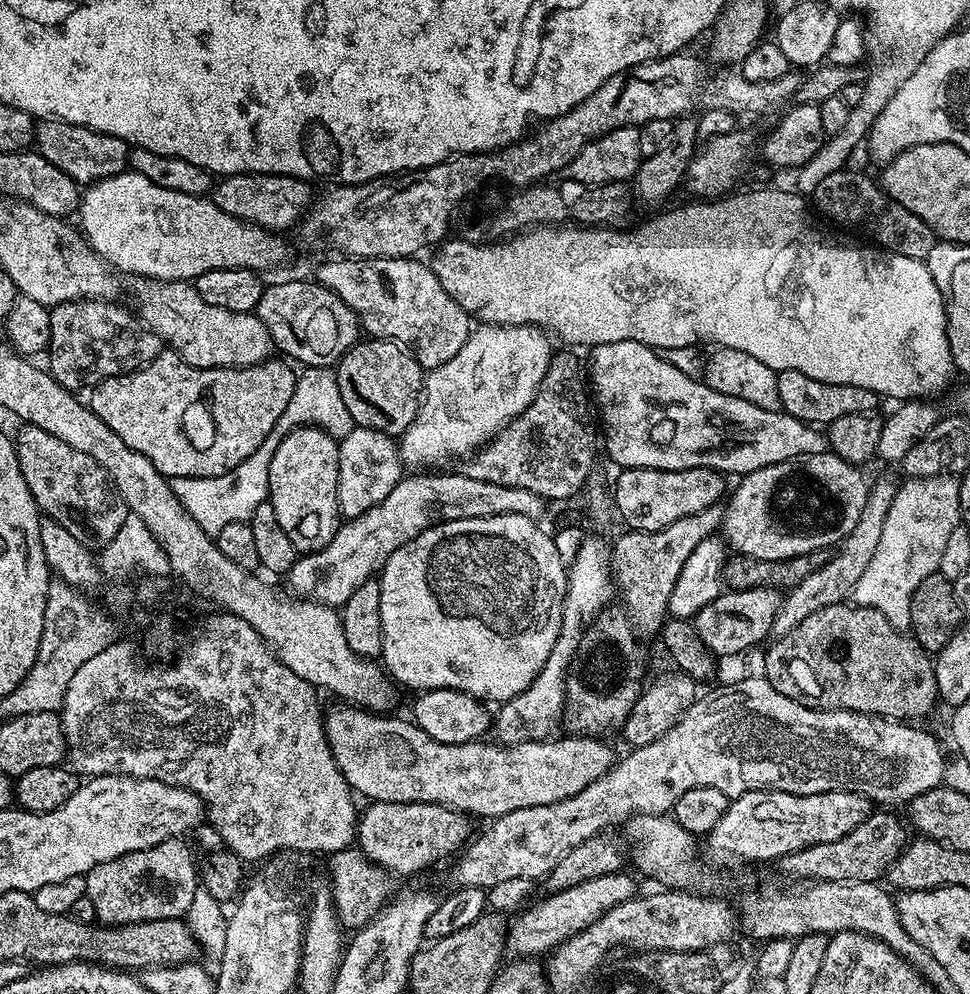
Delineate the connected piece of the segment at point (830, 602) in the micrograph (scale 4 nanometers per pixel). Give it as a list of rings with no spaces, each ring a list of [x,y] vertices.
[[[880,480],[869,487],[866,506],[862,506],[862,514],[858,517],[858,526],[850,530],[850,534],[829,555],[828,561],[818,566],[814,574],[806,574],[806,578],[802,578],[798,586],[787,589],[772,623],[770,632],[773,637],[786,635],[794,626],[798,626],[798,622],[802,622],[802,618],[810,618],[814,610],[845,603],[851,597],[858,578],[862,578],[862,570],[866,570],[870,558],[874,558],[874,550],[878,550],[878,542],[882,539],[882,526],[886,523],[886,514],[890,514],[890,502],[894,502],[897,487],[897,481],[892,480]]]

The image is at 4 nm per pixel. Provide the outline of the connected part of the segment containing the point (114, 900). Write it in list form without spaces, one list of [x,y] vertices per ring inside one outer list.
[[[173,838],[166,842],[158,842],[158,846],[150,846],[146,850],[134,850],[130,854],[122,854],[122,858],[114,858],[110,862],[102,862],[91,868],[86,874],[87,895],[91,896],[96,907],[96,920],[101,925],[111,926],[147,920],[175,920],[183,917],[194,902],[196,889],[202,884],[202,876],[198,871],[198,856],[196,860],[186,841],[184,838]]]

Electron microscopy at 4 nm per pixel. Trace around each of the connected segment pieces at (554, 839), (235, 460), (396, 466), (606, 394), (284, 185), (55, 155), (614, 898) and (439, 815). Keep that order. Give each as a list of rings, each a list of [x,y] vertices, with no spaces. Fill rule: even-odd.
[[[763,675],[748,676],[745,680],[738,681],[737,684],[728,684],[725,688],[714,689],[709,696],[701,695],[692,703],[690,710],[686,710],[686,714],[682,714],[678,723],[670,726],[670,730],[666,730],[666,734],[662,734],[662,738],[628,750],[632,752],[626,753],[621,760],[619,757],[608,772],[602,774],[602,778],[590,782],[590,786],[586,786],[578,794],[574,794],[562,802],[554,802],[550,806],[526,806],[522,810],[510,810],[510,814],[495,817],[489,823],[492,825],[480,837],[477,835],[463,849],[463,852],[465,851],[464,857],[457,862],[456,869],[452,872],[453,885],[456,888],[483,888],[487,890],[498,886],[498,882],[507,882],[509,878],[530,878],[533,882],[543,881],[550,874],[550,870],[554,870],[554,866],[558,866],[558,862],[562,862],[562,858],[566,858],[566,854],[570,854],[570,850],[574,850],[574,846],[586,842],[586,838],[599,836],[605,830],[611,829],[608,828],[611,824],[616,824],[619,820],[621,822],[627,821],[635,815],[663,816],[671,813],[678,798],[682,798],[682,794],[686,794],[686,790],[694,790],[694,786],[714,786],[714,790],[722,790],[722,794],[726,794],[730,798],[741,796],[747,792],[769,791],[789,792],[799,796],[822,794],[823,792],[857,792],[860,796],[868,797],[869,801],[876,803],[877,800],[880,803],[877,805],[880,806],[892,806],[888,804],[896,804],[899,800],[901,802],[913,800],[915,796],[926,790],[941,787],[943,780],[940,779],[944,776],[944,752],[940,749],[939,742],[930,733],[912,727],[916,726],[891,718],[873,716],[866,712],[851,712],[845,708],[807,708],[805,704],[799,704],[796,700],[786,698],[786,694],[778,694],[778,690],[774,690],[772,683],[765,680]]]
[[[165,350],[161,352],[158,358],[154,358],[144,368],[139,368],[133,372],[127,372],[121,376],[111,376],[105,380],[101,380],[99,384],[91,389],[92,400],[90,399],[90,407],[106,421],[118,434],[122,434],[122,438],[136,451],[140,451],[151,460],[154,465],[167,478],[179,477],[203,477],[211,478],[221,476],[230,470],[234,470],[234,466],[238,466],[246,458],[250,458],[250,454],[254,454],[254,450],[258,450],[258,446],[262,446],[262,442],[270,434],[270,430],[274,430],[274,426],[278,422],[278,418],[282,418],[282,410],[286,410],[286,405],[290,402],[290,394],[294,394],[294,386],[296,385],[297,373],[292,372],[293,365],[285,362],[283,359],[269,358],[263,363],[251,364],[248,368],[199,368],[188,363],[187,359],[181,353],[175,350]]]
[[[365,426],[353,427],[343,435],[340,445],[338,470],[338,502],[341,517],[351,518],[366,514],[370,506],[378,506],[402,478],[402,459],[399,443],[385,432]]]
[[[634,340],[610,341],[605,344],[595,345],[592,352],[592,372],[590,368],[590,388],[594,393],[595,403],[598,405],[599,415],[602,417],[602,440],[608,443],[608,456],[614,463],[620,464],[621,469],[625,468],[661,468],[662,470],[682,470],[683,468],[715,468],[721,474],[736,472],[735,474],[747,474],[754,470],[762,470],[771,464],[793,460],[795,456],[806,454],[822,454],[829,451],[828,437],[815,424],[804,424],[798,418],[794,418],[783,410],[776,408],[763,408],[754,406],[754,402],[746,402],[737,396],[722,394],[714,390],[703,379],[696,376],[688,376],[678,366],[674,366],[657,349],[649,344],[636,342]]]
[[[234,172],[225,175],[221,180],[224,181],[217,186],[214,193],[216,204],[232,216],[269,230],[288,227],[300,215],[303,217],[314,204],[312,188],[308,185],[311,183],[302,176],[284,175],[281,172]]]
[[[41,119],[36,126],[35,147],[77,182],[95,182],[105,180],[107,176],[117,176],[130,164],[130,145],[127,140],[109,132],[95,132],[93,128],[72,124],[69,120]]]
[[[621,870],[614,874],[590,878],[578,886],[545,895],[545,900],[537,908],[525,907],[519,913],[521,916],[513,924],[507,925],[504,938],[505,957],[526,958],[531,954],[540,954],[536,952],[547,953],[555,949],[557,944],[571,941],[576,933],[584,932],[590,925],[596,924],[606,910],[634,898],[638,895],[635,880],[637,877],[627,876],[626,873],[627,871]]]
[[[378,800],[367,806],[369,808],[358,816],[358,847],[368,859],[394,874],[420,872],[447,852],[459,849],[473,835],[472,824],[468,821],[471,819],[445,804]]]

